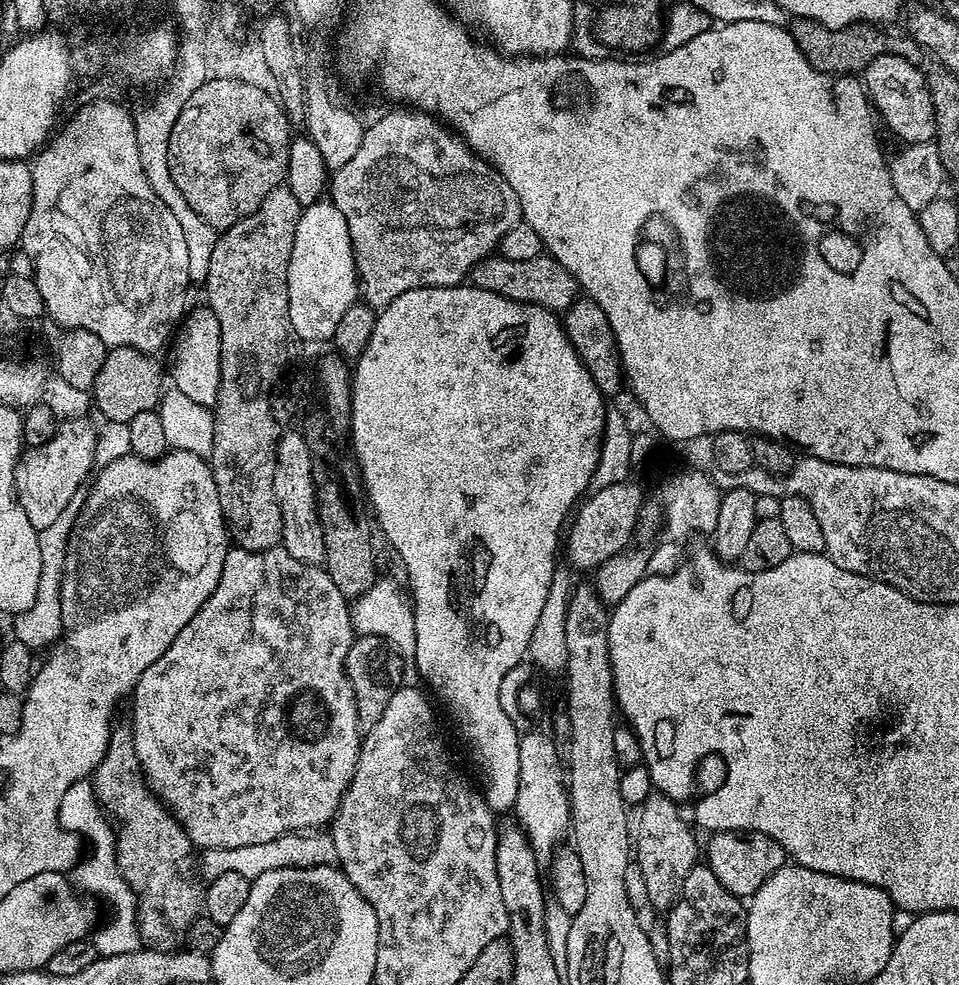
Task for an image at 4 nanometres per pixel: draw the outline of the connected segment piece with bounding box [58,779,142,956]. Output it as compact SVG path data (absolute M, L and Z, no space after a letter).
M91 779L79 780L62 794L62 806L58 806L60 825L67 832L75 832L92 847L92 853L85 855L80 863L72 869L70 880L81 893L89 897L101 896L112 907L112 917L101 923L91 937L100 956L113 956L114 954L130 954L135 948L141 947L140 931L136 925L136 894L120 876L116 865L116 832L110 823L99 802L96 800L96 791L92 789Z

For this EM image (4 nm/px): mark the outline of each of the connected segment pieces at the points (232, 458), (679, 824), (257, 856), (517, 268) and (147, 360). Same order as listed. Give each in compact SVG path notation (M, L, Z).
M287 186L270 190L270 194L262 198L262 206L258 206L254 214L242 218L242 222L234 222L234 226L223 229L217 235L214 255L210 257L210 274L206 274L202 285L203 291L208 291L206 304L217 315L221 334L221 382L218 383L217 400L214 405L214 446L210 463L214 482L218 486L218 498L222 502L224 523L228 525L231 543L235 547L245 548L251 552L264 552L267 548L277 547L282 541L282 514L274 494L274 466L276 465L276 444L289 427L288 419L292 416L292 392L288 387L292 384L292 359L296 356L298 339L290 322L290 302L287 301L287 264L290 262L290 252L294 245L295 224L299 220L301 211L302 207Z
M653 791L645 801L641 802L634 816L634 863L638 870L642 870L642 879L646 881L646 894L649 905L654 909L667 910L680 899L680 891L686 882L686 874L698 862L696 856L696 836L692 833L693 825L684 821L684 816L679 812L677 801L660 792Z
M309 830L303 834L288 832L282 838L274 838L274 842L258 842L258 846L238 846L237 848L206 848L199 853L200 872L204 878L218 874L237 872L242 878L254 881L270 870L283 868L313 868L323 864L337 863L336 851L331 835L324 830Z
M499 254L487 256L472 268L470 280L475 287L502 294L502 298L510 298L523 304L537 304L557 314L567 312L578 298L576 277L570 274L570 270L566 270L566 266L547 254L535 256L527 262L513 262Z
M133 348L108 349L106 362L102 362L102 370L98 370L98 378L94 378L90 389L90 396L96 399L96 408L104 420L127 425L135 415L159 405L162 395L160 368L152 360L155 359L149 353Z

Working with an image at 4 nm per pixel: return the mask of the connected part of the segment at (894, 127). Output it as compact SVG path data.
M883 56L882 58L874 58L874 62L870 62L870 66L862 73L862 83L875 115L879 117L882 124L882 119L884 119L885 126L904 144L926 144L935 141L936 138L936 119L934 118L934 106L930 102L928 81L925 73L919 72L915 68L916 66L905 56Z

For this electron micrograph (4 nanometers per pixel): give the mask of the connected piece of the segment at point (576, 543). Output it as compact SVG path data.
M623 480L614 486L606 486L606 490L592 492L579 505L566 528L568 560L574 567L595 570L602 566L602 562L606 562L606 558L618 554L633 543L632 535L636 532L640 507L644 504L644 492L638 485L632 483Z

